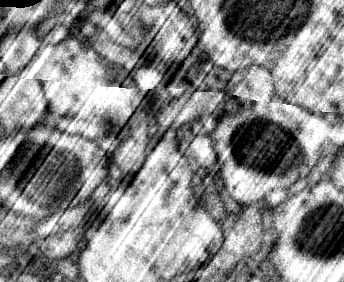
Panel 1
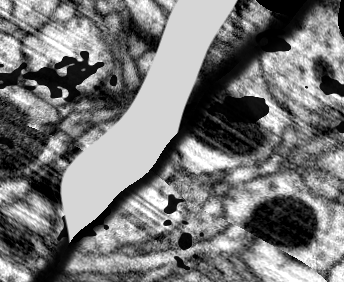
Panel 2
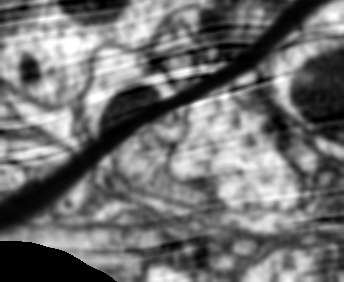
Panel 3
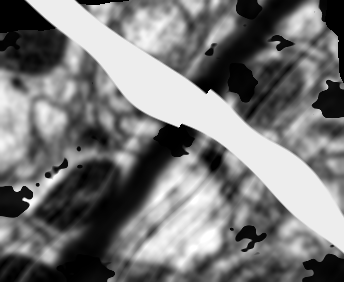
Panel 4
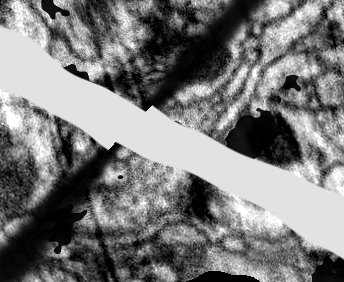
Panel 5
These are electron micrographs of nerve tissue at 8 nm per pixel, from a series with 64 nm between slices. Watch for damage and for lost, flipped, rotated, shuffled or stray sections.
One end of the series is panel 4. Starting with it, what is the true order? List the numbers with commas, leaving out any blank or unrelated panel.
4, 1, 2, 3, 5

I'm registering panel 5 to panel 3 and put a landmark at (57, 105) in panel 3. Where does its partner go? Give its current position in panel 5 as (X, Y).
(278, 15)

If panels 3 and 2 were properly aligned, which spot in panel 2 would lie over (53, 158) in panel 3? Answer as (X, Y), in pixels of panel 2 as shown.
(321, 167)

